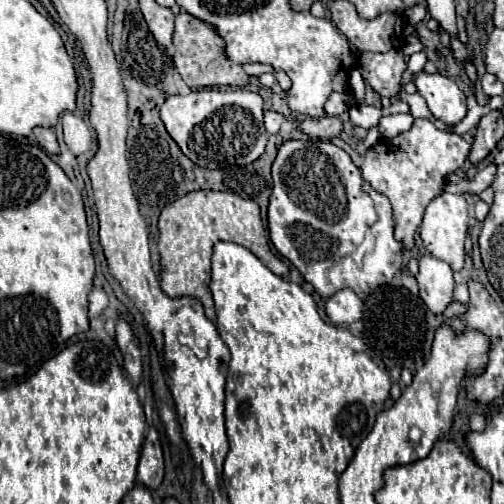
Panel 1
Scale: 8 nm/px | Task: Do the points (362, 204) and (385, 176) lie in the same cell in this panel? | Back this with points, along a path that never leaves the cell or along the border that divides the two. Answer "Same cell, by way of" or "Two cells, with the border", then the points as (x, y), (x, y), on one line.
Two cells, with the border (371, 189), (377, 189), (391, 201), (396, 222), (394, 235), (396, 235), (397, 240), (403, 242), (406, 251)

